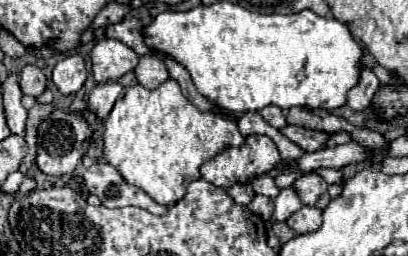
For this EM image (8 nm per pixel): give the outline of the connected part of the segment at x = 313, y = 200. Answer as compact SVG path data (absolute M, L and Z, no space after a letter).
M308 173L302 175L296 187L308 187L308 205L316 207L316 209L324 209L330 203L330 195L328 195L328 183L316 175L316 173Z

